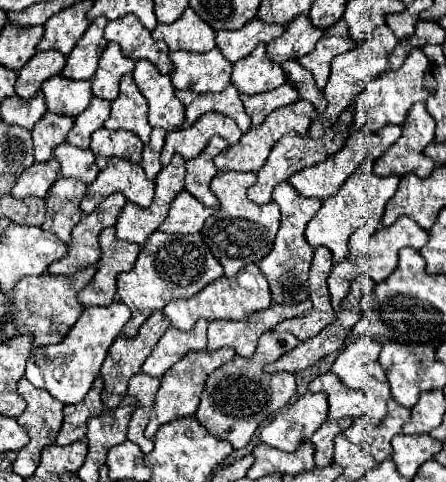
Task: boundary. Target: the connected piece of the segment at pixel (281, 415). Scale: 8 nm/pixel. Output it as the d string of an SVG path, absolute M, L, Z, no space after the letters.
M306 392L292 406L278 412L278 416L262 430L260 440L284 452L294 452L302 442L328 418L328 396L322 392Z

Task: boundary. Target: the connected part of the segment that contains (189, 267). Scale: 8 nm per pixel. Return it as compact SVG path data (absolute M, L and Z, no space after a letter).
M156 230L142 246L134 268L118 276L118 298L132 312L132 318L124 326L124 334L134 338L154 310L162 310L170 300L198 294L208 282L214 282L222 274L224 270L220 262L212 256L200 234L166 234Z

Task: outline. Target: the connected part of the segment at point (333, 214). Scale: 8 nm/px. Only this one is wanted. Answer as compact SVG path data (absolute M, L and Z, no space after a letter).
M360 166L346 184L332 196L322 202L322 208L316 212L316 216L306 226L306 240L312 248L326 246L334 262L342 262L348 254L348 238L350 234L358 232L360 236L370 236L377 229L377 219L384 213L386 202L392 198L400 182L400 176L376 176L372 168Z

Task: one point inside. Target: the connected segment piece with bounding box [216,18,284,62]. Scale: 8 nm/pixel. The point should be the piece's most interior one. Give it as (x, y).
(235, 44)

